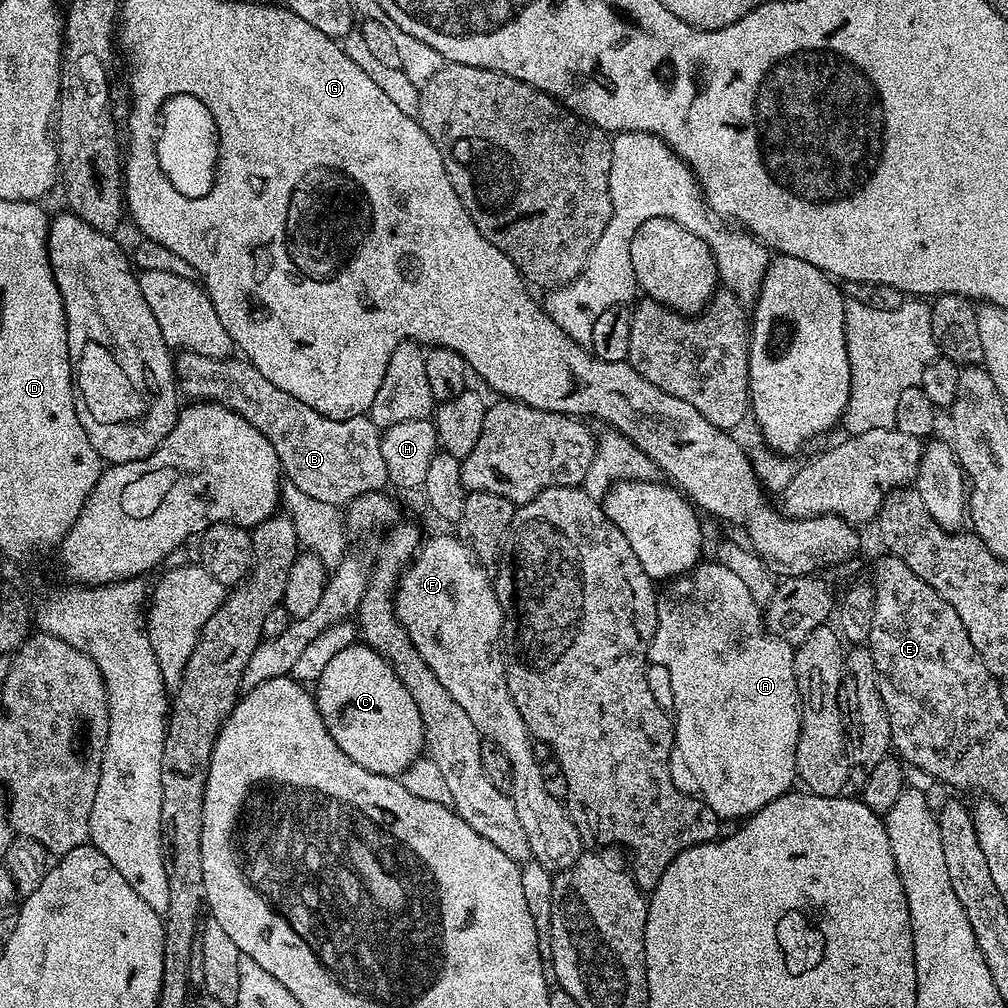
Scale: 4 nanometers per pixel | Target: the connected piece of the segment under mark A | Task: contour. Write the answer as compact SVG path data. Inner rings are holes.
M701 562L692 568L685 576L677 576L675 580L665 583L662 591L656 597L658 606L658 626L648 645L647 659L652 660L660 668L668 671L668 688L672 691L671 711L674 713L674 727L676 730L675 751L678 760L688 767L692 780L697 784L698 795L705 804L714 810L714 814L720 816L721 821L747 818L754 815L762 806L774 802L774 798L785 796L787 792L793 791L797 783L796 774L796 747L798 746L798 734L800 733L800 691L796 685L796 671L794 670L794 648L785 640L779 640L764 627L764 618L761 605L754 602L750 590L735 576L726 566L718 562Z

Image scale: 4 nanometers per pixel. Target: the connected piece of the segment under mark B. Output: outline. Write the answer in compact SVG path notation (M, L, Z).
M180 352L174 360L174 371L178 381L178 388L196 402L215 402L234 410L246 422L253 424L274 446L274 454L280 459L280 471L298 490L310 494L310 498L318 498L318 502L330 502L337 506L346 506L351 500L362 494L379 492L388 484L386 462L382 458L381 429L374 426L367 415L335 420L318 414L306 402L298 402L286 390L278 390L270 378L262 378L260 371L243 358L228 358L215 360L202 354Z

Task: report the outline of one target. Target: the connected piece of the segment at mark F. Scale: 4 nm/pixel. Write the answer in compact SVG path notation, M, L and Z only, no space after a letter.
M432 536L429 540L427 537L413 556L412 563L400 573L400 582L394 593L396 617L400 619L410 642L414 642L414 650L418 650L422 662L426 662L426 666L430 666L434 672L434 678L446 686L450 698L454 698L454 702L466 710L466 715L470 717L470 722L474 722L481 737L494 741L502 754L506 754L512 771L510 795L514 802L514 814L518 814L518 822L522 822L522 830L526 830L526 842L530 842L534 859L546 866L550 873L566 872L582 854L580 831L574 826L565 801L546 790L546 782L542 782L541 761L536 760L536 752L532 749L534 741L528 734L526 722L522 722L522 714L518 714L518 706L514 706L514 698L510 698L504 677L505 657L502 655L504 615L493 581L489 573L488 576L484 573L487 571L464 541L452 536Z

